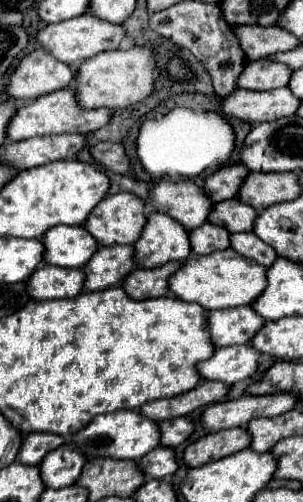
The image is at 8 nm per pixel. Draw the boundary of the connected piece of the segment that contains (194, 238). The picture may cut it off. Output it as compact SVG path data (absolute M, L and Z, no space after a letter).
M205 222L203 226L189 232L189 242L193 254L211 254L215 250L229 248L229 232L225 232L221 226Z

